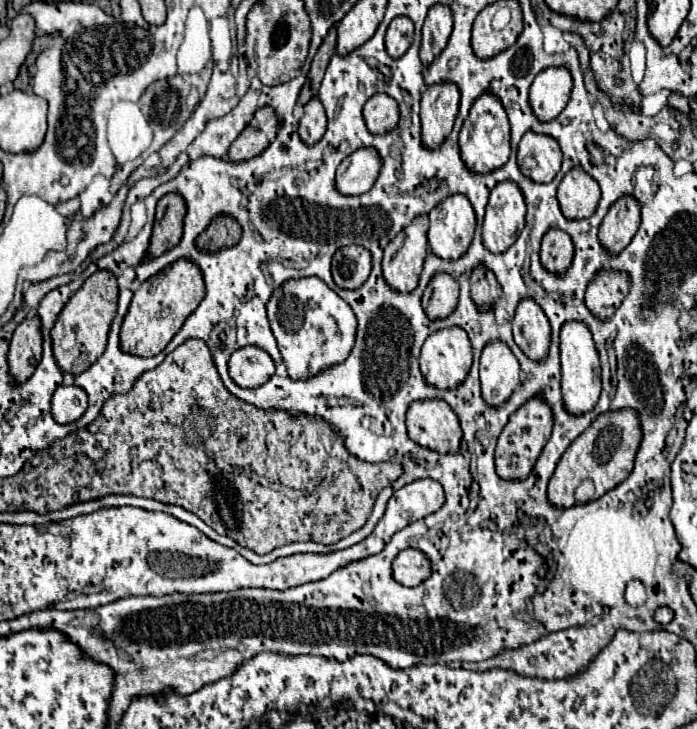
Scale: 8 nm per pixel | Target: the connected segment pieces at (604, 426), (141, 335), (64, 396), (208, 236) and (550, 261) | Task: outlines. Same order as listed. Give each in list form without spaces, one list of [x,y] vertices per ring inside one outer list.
[[[623,408],[623,410],[609,410],[609,412],[599,414],[591,422],[591,426],[571,442],[571,446],[565,450],[565,454],[557,462],[555,474],[551,476],[549,490],[547,490],[551,504],[559,508],[573,506],[575,488],[587,478],[595,482],[597,496],[603,496],[605,492],[615,488],[619,482],[623,482],[633,470],[633,462],[635,462],[635,454],[641,444],[641,436],[643,436],[641,420],[639,420],[637,410]]]
[[[187,258],[173,262],[163,268],[149,280],[141,284],[141,288],[133,294],[129,312],[121,326],[121,348],[135,356],[155,356],[159,354],[171,338],[177,334],[181,324],[189,318],[189,314],[201,304],[205,296],[205,282],[199,266]]]
[[[61,384],[55,390],[53,402],[51,402],[51,412],[59,424],[69,424],[69,422],[81,418],[85,408],[87,408],[87,394],[83,388],[75,386],[75,384],[71,384],[71,386]]]
[[[221,214],[205,228],[205,232],[199,234],[197,246],[205,252],[217,252],[221,248],[237,244],[239,238],[241,238],[241,226],[235,222],[233,216]]]
[[[549,228],[541,242],[541,264],[551,272],[563,272],[573,260],[573,242],[561,228]]]

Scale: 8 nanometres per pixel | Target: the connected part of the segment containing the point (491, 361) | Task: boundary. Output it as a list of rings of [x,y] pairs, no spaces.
[[[501,340],[485,344],[481,352],[481,390],[487,404],[501,406],[521,384],[521,368]]]

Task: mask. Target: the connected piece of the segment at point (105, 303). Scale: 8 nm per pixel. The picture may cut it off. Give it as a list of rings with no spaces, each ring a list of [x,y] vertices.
[[[97,270],[69,298],[51,332],[55,360],[63,372],[73,372],[73,374],[83,372],[85,368],[89,368],[89,364],[93,364],[101,356],[107,344],[111,320],[117,314],[117,296],[119,296],[117,278],[109,270]]]

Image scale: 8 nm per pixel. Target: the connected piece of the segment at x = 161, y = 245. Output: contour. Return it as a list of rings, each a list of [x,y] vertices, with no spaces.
[[[169,192],[157,202],[157,214],[153,224],[153,236],[149,246],[149,256],[161,256],[169,248],[177,246],[183,236],[183,218],[185,218],[187,206],[185,200]]]

